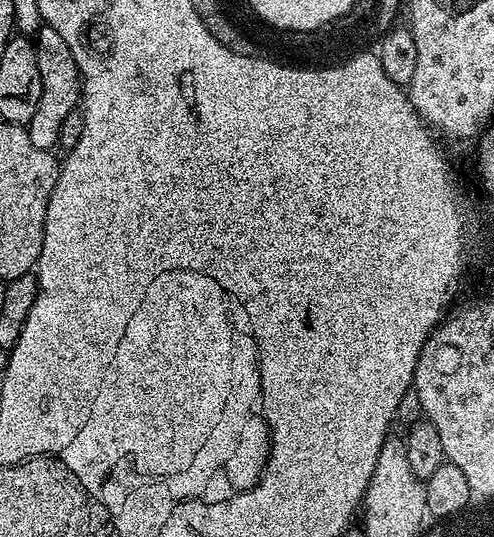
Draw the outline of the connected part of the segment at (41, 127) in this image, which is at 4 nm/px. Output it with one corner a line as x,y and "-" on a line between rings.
42,26
35,36
39,57
39,77
43,81
43,93
39,93
39,109
27,125
31,142
39,149
53,151
59,144
59,129
67,113
78,110
81,102
81,70
67,49
67,41
55,33
55,29

